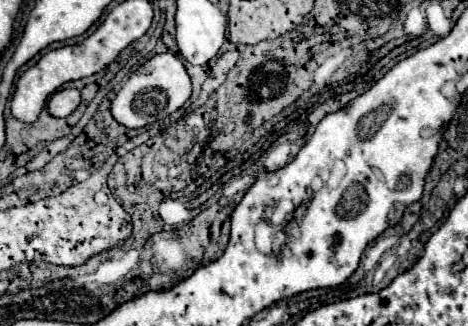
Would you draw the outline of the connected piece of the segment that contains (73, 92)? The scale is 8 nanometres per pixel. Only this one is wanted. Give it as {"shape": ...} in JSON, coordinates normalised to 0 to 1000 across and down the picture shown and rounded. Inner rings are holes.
{"shape":[[[135,273],[105,304],[100,334],[113,359],[143,359],[165,334],[169,310],[173,310],[173,285],[165,273]]]}

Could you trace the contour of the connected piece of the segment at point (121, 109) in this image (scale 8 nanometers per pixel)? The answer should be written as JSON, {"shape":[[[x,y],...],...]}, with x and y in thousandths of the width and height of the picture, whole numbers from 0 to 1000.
{"shape":[[[340,163],[323,175],[314,193],[306,193],[276,236],[276,248],[246,291],[237,316],[237,347],[250,377],[276,396],[297,396],[374,347],[404,298],[408,298],[408,248],[391,193],[365,163]]]}

